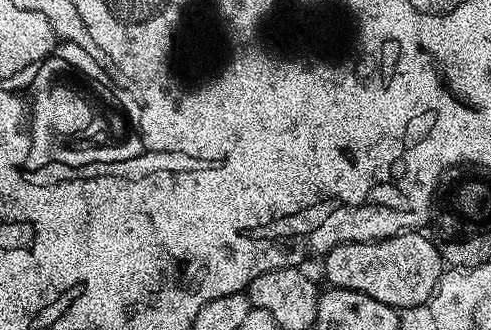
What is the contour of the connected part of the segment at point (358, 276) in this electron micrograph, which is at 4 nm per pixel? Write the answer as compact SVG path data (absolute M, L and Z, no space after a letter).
M406 230L397 236L388 236L382 240L353 240L349 244L337 244L330 252L324 253L325 276L334 288L343 290L359 290L359 294L368 294L387 306L398 310L417 308L428 305L435 286L439 282L443 271L443 261L436 243L421 236L420 231Z

